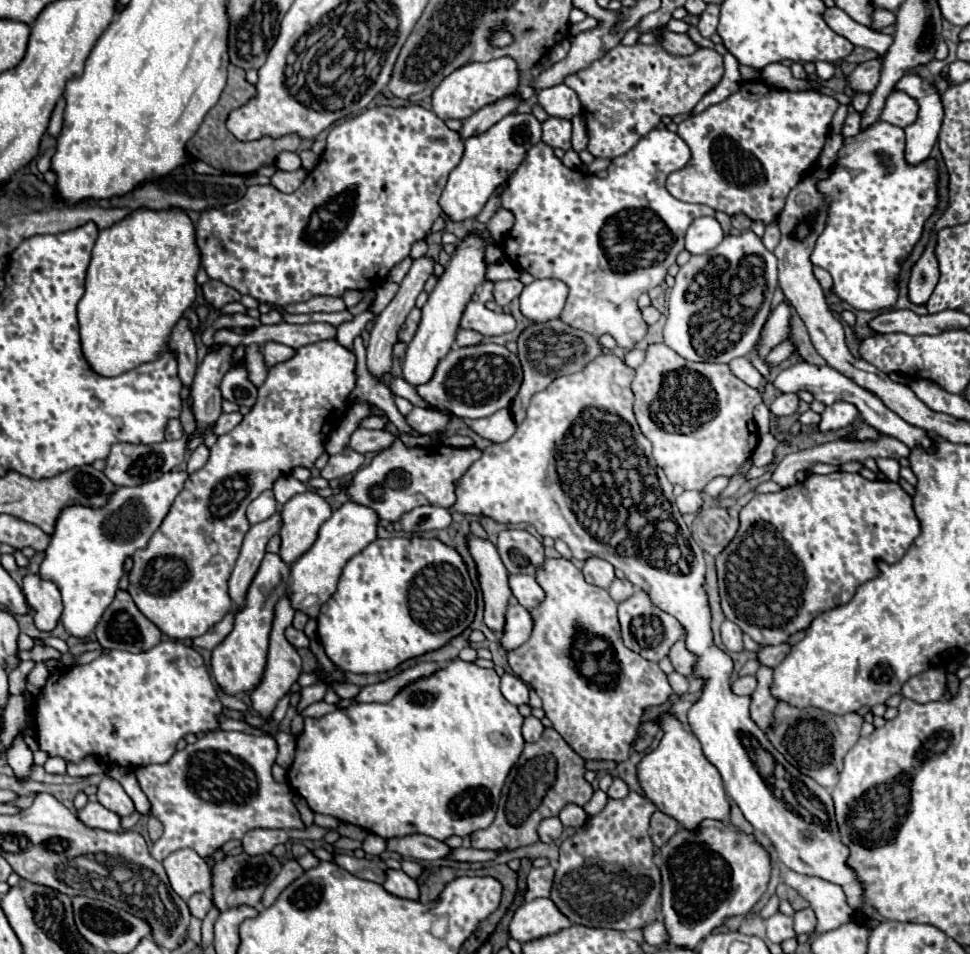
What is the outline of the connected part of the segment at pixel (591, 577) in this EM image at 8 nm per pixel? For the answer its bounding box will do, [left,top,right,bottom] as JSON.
[582,559,614,589]

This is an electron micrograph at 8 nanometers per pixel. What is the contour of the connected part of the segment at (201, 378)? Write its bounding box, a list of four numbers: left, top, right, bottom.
[188,345,232,449]

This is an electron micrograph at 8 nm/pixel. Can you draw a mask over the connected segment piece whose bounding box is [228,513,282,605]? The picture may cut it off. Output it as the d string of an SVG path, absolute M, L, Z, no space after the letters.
M274 513L268 521L252 525L250 531L246 533L242 549L240 549L240 557L228 581L228 593L236 605L244 603L248 585L252 583L252 577L256 577L256 569L260 567L260 561L264 559L266 543L272 535L280 531L280 527L282 527L280 513Z

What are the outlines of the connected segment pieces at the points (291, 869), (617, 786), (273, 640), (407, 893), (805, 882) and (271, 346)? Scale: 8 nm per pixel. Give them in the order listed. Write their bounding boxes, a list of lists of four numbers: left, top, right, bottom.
[[262,859,304,907],[606,779,628,799],[250,595,302,719],[384,871,420,899],[784,871,856,933],[262,341,295,367]]

